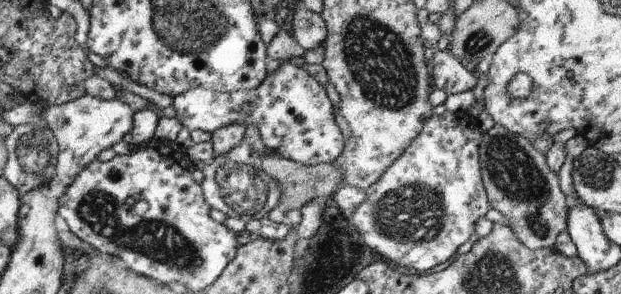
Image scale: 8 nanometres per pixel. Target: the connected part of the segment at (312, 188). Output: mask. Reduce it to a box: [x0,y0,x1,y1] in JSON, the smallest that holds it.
[244,121,342,212]

